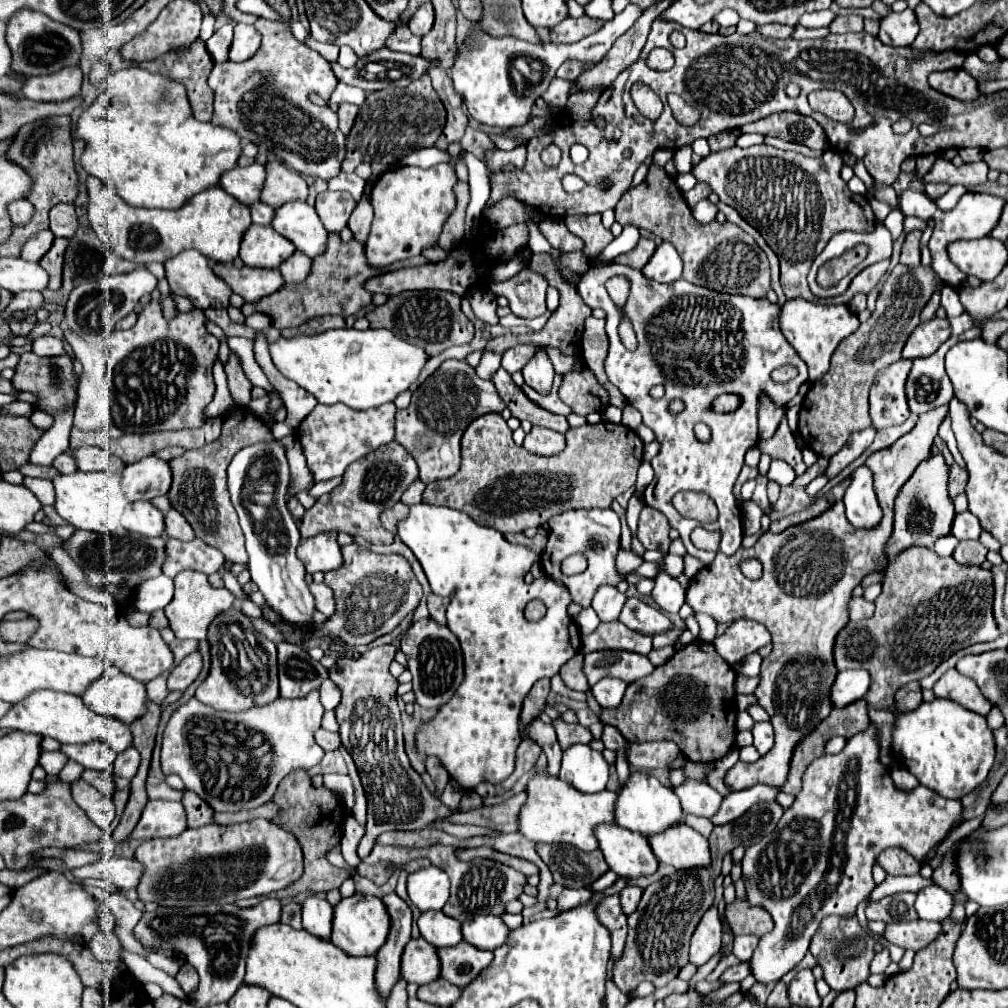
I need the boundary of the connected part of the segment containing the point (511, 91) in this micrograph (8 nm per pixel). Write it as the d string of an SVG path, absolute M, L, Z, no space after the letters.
M628 5L620 15L616 15L612 21L608 21L600 31L594 35L588 35L586 39L562 45L562 43L544 43L544 45L532 45L514 37L492 37L484 31L472 31L470 37L458 47L456 63L452 71L452 81L458 91L458 95L464 99L468 113L482 125L496 127L496 129L510 129L516 125L524 125L530 119L534 101L548 89L550 81L556 75L556 69L568 59L580 61L600 61L604 53L610 49L610 45L628 31L638 21L638 15L642 15L642 9L638 5Z

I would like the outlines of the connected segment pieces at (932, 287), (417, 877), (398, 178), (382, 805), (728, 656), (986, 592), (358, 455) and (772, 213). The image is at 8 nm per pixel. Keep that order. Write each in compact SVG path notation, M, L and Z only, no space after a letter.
M896 265L888 275L884 289L878 295L876 311L860 325L852 337L846 337L832 355L830 371L816 383L812 383L798 419L798 433L804 443L820 457L830 459L848 441L854 431L872 427L868 415L868 391L872 387L878 369L888 367L902 359L902 347L910 333L920 323L920 311L928 303L930 295L940 289L940 279L930 267L906 267Z
M436 867L408 875L408 897L420 911L442 909L450 897L448 875Z
M440 163L430 169L400 167L380 175L370 195L374 207L374 221L364 245L368 265L392 265L396 261L420 255L426 247L434 247L438 243L446 219L456 209L456 183L456 171L448 163Z
M384 644L362 653L360 659L344 655L328 669L330 679L342 693L342 701L336 707L342 745L358 767L368 801L366 835L358 845L360 859L370 853L374 837L384 831L416 831L450 815L450 809L434 799L434 795L424 787L420 775L412 769L404 753L402 719L396 705L398 681L388 673L396 651L394 645Z
M738 619L714 639L714 649L732 665L766 643L770 643L770 633L764 625L750 619Z
M906 549L904 553L900 553L900 557L896 557L896 561L890 561L888 567L886 567L886 577L884 577L884 583L882 583L882 593L878 595L876 599L876 613L866 619L866 621L858 621L858 623L848 623L840 635L836 637L836 649L834 649L834 657L836 657L836 667L842 671L842 669L870 669L872 673L872 689L868 689L866 693L866 701L870 707L876 707L876 709L896 709L896 691L900 687L904 687L906 683L910 681L918 681L922 677L928 677L942 661L946 661L950 655L954 655L956 651L964 649L964 647L970 647L970 645L976 645L976 643L986 643L986 641L994 641L998 639L998 629L996 629L996 623L994 623L994 615L992 615L992 599L994 599L994 587L992 587L992 575L990 571L984 571L980 567L966 567L966 565L960 565L956 563L952 557L938 557L932 549Z
M342 403L316 405L312 413L302 419L296 431L314 479L332 479L336 475L344 475L350 463L366 457L380 445L390 443L394 439L394 413L394 403L386 403L368 411L352 411Z
M760 143L746 149L732 147L718 153L710 153L692 167L692 175L698 181L708 183L722 203L734 207L756 231L760 231L760 235L780 259L780 283L786 293L786 299L802 297L812 303L844 303L840 299L846 299L848 303L856 293L870 293L882 279L882 273L886 273L890 261L878 261L870 269L860 271L846 289L846 295L818 299L810 293L806 275L814 257L824 249L828 239L842 229L868 231L868 211L870 225L874 223L868 199L862 195L854 195L848 185L840 179L842 165L842 155L834 149L824 151L818 159L810 159L796 151L782 151Z

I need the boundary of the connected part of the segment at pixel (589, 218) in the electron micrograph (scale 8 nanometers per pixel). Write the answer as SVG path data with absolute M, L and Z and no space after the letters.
M576 215L576 217L564 217L566 227L578 235L584 241L582 253L588 263L598 261L598 255L602 249L614 239L608 229L602 227L600 215Z

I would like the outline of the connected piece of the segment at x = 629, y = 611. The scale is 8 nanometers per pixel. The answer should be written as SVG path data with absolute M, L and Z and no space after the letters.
M628 599L622 613L620 613L620 621L632 629L632 631L638 631L642 635L662 635L662 633L668 633L674 623L662 613L658 611L656 607L640 601L640 599Z

